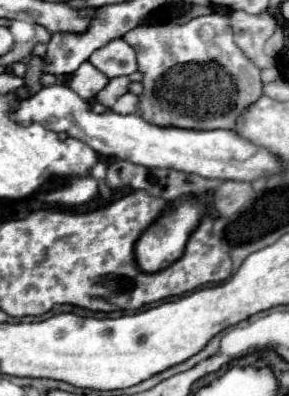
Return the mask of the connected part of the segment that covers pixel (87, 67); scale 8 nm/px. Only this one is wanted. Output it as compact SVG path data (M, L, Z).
M84 62L76 72L74 72L74 76L52 76L52 74L46 74L46 76L42 76L42 82L46 84L46 86L50 86L50 84L66 84L66 86L70 86L74 92L78 92L84 100L90 100L90 98L94 98L108 82L110 82L110 78L106 76L106 74L102 74L98 68L94 68L90 62Z

